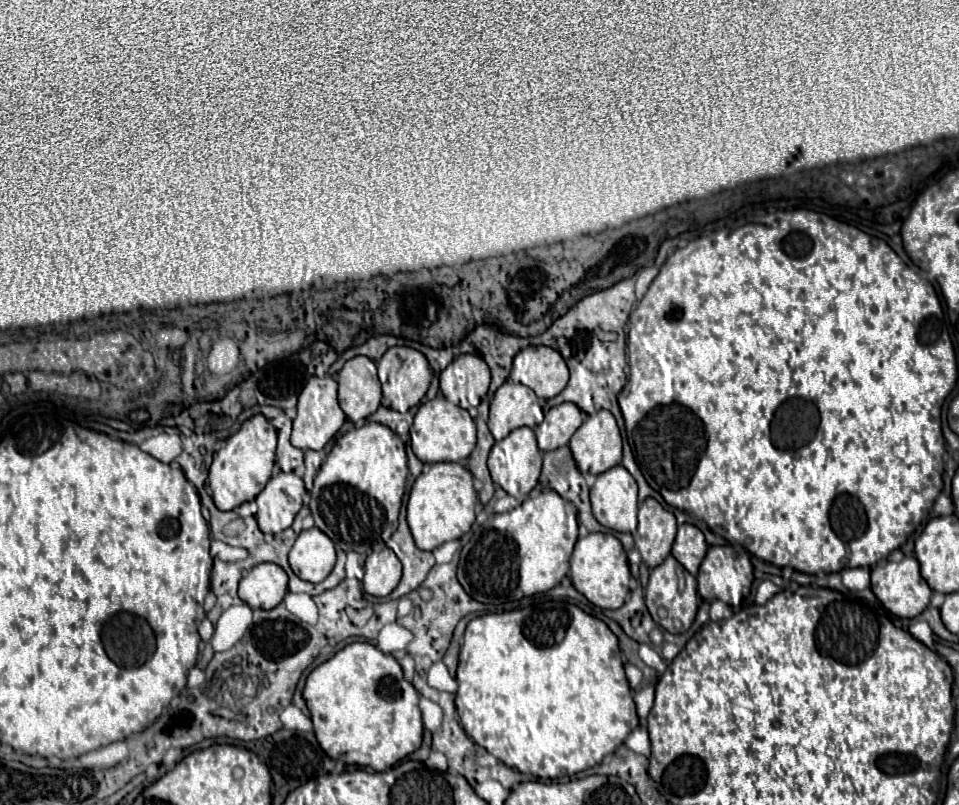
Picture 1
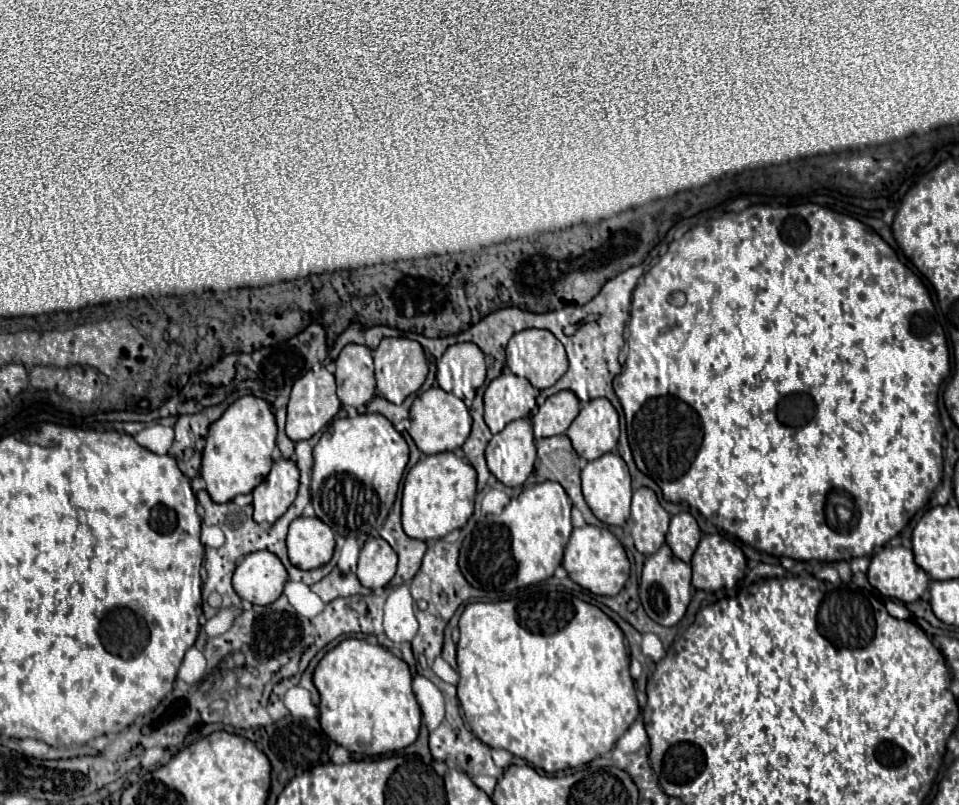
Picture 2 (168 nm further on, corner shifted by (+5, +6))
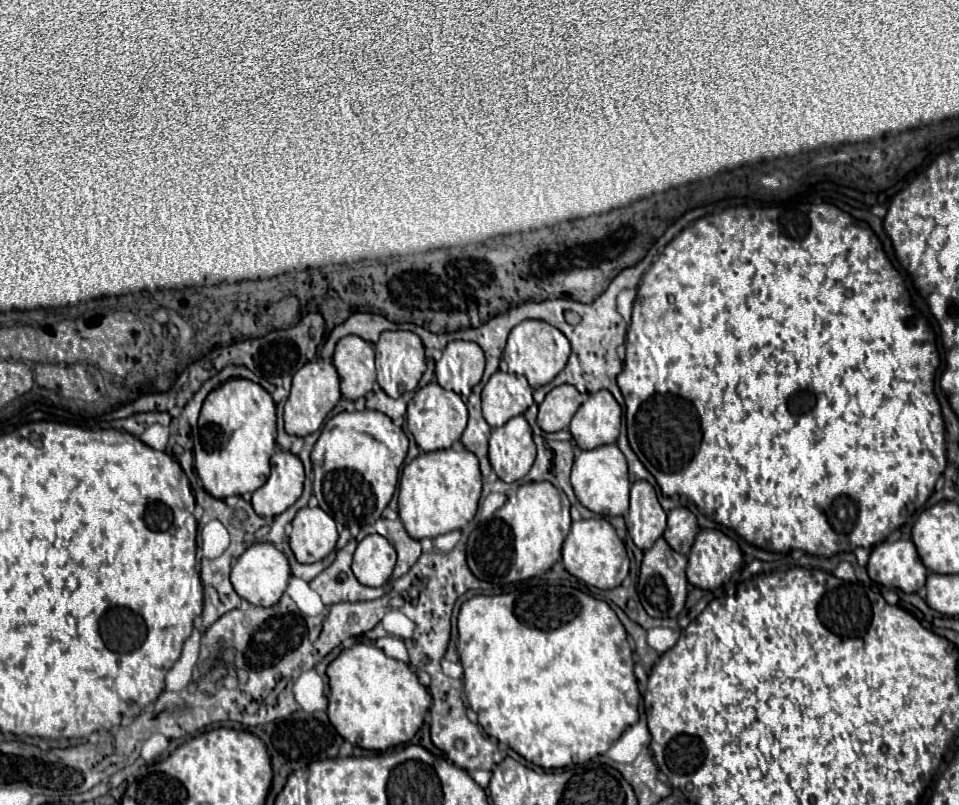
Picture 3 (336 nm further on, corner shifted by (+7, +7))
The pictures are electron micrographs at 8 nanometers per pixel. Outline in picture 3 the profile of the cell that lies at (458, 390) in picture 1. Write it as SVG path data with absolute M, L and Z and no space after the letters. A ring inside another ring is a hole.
M451 341L443 349L441 359L436 362L435 377L444 389L455 391L461 397L469 397L471 389L481 381L483 369L485 369L485 355L477 343L473 343L473 341Z

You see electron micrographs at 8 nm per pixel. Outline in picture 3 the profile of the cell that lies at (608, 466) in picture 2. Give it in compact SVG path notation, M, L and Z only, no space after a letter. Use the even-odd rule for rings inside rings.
M615 443L601 445L591 451L581 451L575 457L575 463L571 469L571 485L575 495L579 497L579 503L601 517L625 515L629 511L631 483L627 479L627 459L623 457L623 453Z

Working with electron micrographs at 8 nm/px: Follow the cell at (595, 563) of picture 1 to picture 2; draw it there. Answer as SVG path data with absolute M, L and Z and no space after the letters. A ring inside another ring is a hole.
M589 524L583 528L573 528L569 544L565 548L563 568L573 582L599 596L617 596L629 578L629 560L621 542L607 528Z

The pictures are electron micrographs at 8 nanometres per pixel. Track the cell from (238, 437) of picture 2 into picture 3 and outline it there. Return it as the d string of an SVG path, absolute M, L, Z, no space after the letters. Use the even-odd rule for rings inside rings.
M227 379L203 401L199 441L195 441L195 471L205 491L217 499L245 495L259 489L269 477L269 459L275 449L277 425L271 395L249 379Z

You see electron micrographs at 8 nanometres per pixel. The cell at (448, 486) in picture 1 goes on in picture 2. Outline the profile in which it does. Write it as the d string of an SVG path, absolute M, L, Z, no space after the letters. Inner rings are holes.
M453 452L425 456L405 476L401 506L401 521L405 534L417 540L437 540L451 530L461 528L473 514L475 494L477 472L471 464L457 458Z

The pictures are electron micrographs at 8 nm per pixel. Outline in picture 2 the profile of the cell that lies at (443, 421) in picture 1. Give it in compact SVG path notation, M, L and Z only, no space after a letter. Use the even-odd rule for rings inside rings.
M439 386L429 388L427 392L421 392L409 410L409 436L417 444L417 448L423 454L439 454L439 452L453 452L455 448L461 448L471 432L471 414L463 400L457 396L441 390Z

